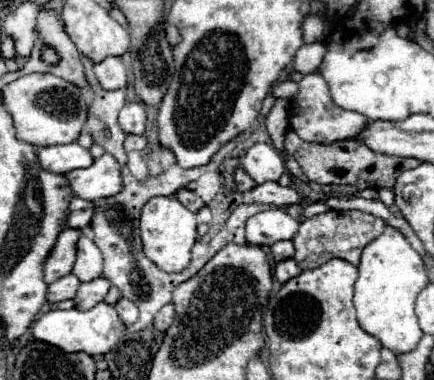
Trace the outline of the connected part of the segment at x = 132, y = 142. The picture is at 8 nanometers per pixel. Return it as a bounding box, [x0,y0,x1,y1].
[124,134,146,152]

